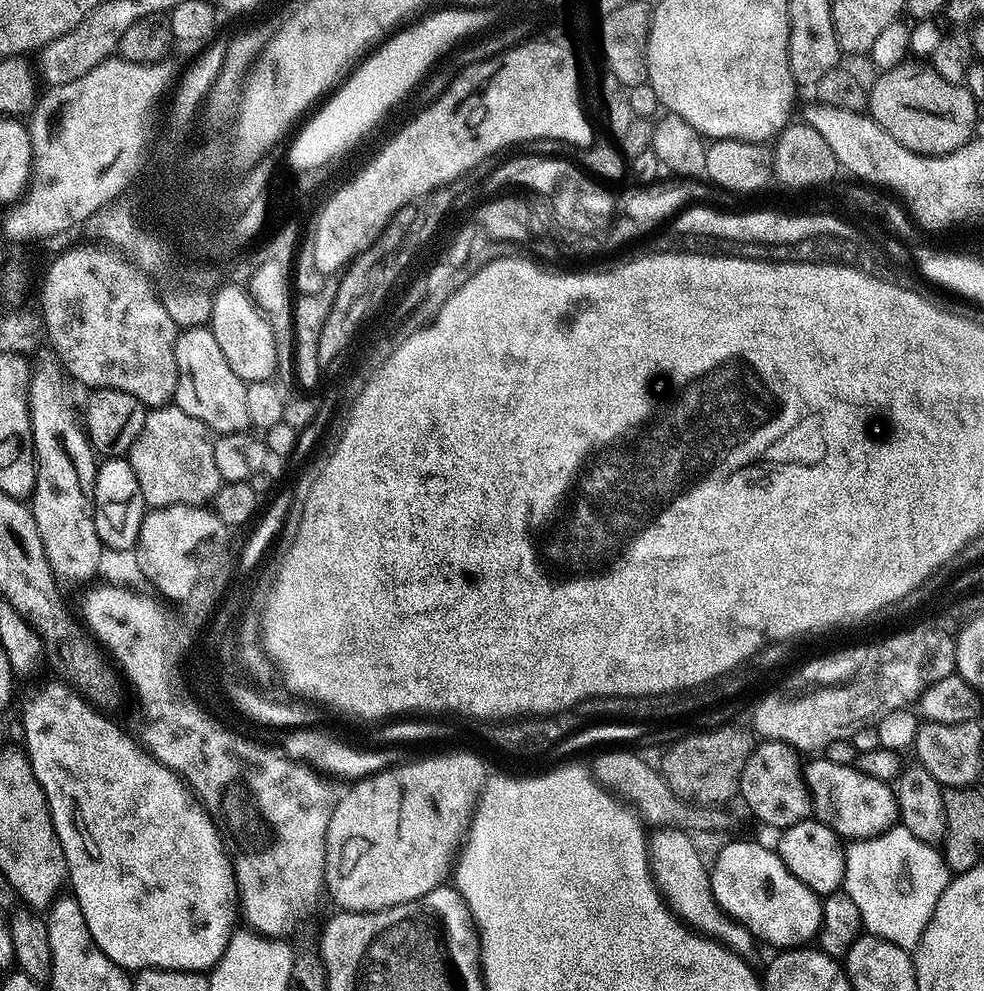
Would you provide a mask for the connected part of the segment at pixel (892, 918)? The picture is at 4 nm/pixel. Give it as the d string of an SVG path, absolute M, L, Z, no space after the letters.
M893 826L885 829L884 832L879 832L877 836L868 836L865 840L854 840L847 845L844 854L844 882L842 885L843 891L847 892L850 898L854 898L854 906L858 906L858 914L863 931L869 936L877 936L886 942L894 942L894 946L899 948L907 948L914 950L920 944L922 934L926 930L926 926L930 922L930 918L934 914L934 910L938 906L938 898L942 898L942 894L946 890L950 873L941 849L939 847L922 842L918 838L914 838L914 834L910 834L910 830L906 830L903 826Z

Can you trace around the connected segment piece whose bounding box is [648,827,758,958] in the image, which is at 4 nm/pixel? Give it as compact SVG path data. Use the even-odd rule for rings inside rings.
M657 827L656 833L648 836L648 863L652 866L652 877L660 892L667 900L669 908L688 925L689 928L727 946L739 956L752 958L758 947L755 936L750 934L737 920L726 915L718 906L712 893L712 878L709 865L704 864L700 852L691 835L682 829Z

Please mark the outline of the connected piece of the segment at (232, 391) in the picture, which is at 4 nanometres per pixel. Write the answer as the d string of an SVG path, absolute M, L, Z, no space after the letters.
M211 327L183 329L177 335L173 350L176 363L176 395L174 397L176 407L186 410L186 414L190 414L190 418L198 418L198 422L205 424L208 431L213 434L245 431L249 427L246 411L248 384L242 378L238 378L238 374L234 374L234 370L230 370L230 362L226 362L226 358L222 358L222 349L214 339Z

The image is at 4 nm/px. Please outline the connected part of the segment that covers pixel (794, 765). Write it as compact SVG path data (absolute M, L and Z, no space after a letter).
M760 740L746 758L746 766L742 770L739 799L744 799L744 804L764 824L769 824L775 830L783 830L794 826L798 822L809 819L812 816L812 800L808 797L808 789L804 785L802 777L802 760L795 748L788 744L777 744L775 740Z

